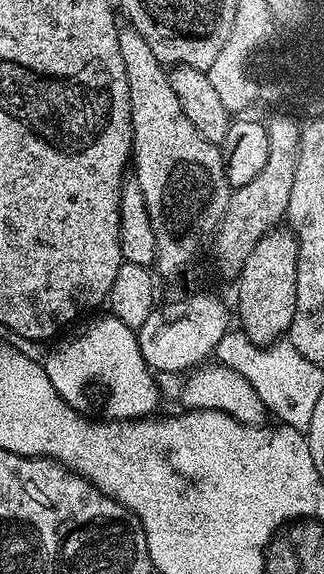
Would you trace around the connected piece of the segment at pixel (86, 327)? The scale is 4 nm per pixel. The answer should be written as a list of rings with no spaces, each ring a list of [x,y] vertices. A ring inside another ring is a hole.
[[[112,313],[104,314],[98,319],[86,318],[77,325],[82,327],[74,326],[62,343],[52,344],[53,351],[51,347],[43,360],[47,377],[51,385],[55,385],[55,393],[59,393],[59,397],[63,397],[63,401],[67,401],[67,405],[71,405],[78,413],[92,412],[94,416],[104,416],[105,419],[143,419],[152,416],[157,407],[157,383],[153,380],[154,372],[141,356],[137,332],[123,325],[123,321],[119,321]]]

